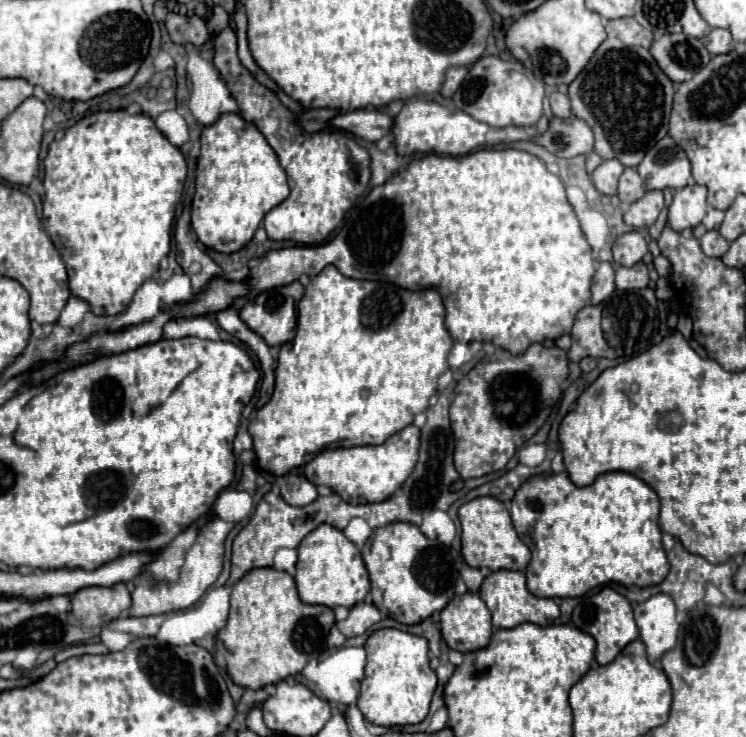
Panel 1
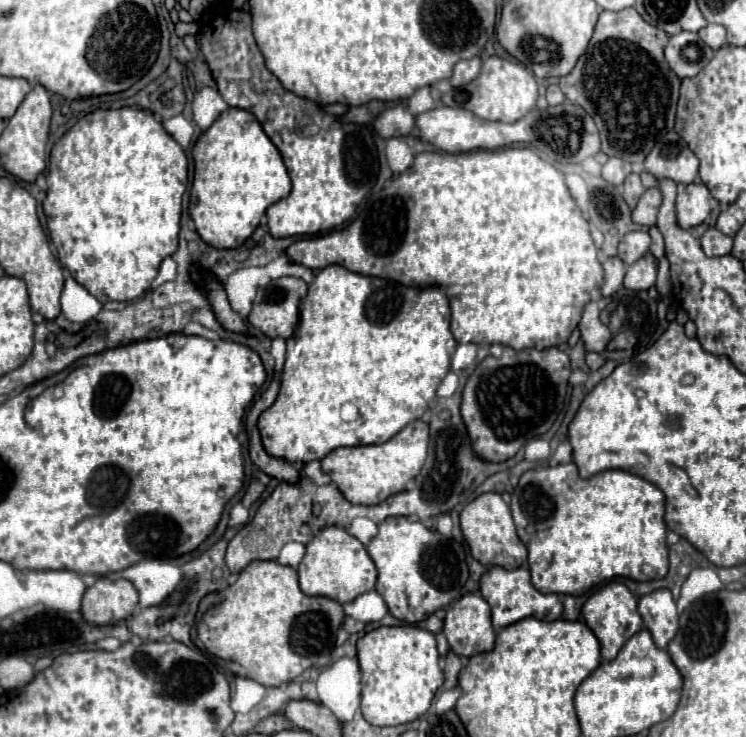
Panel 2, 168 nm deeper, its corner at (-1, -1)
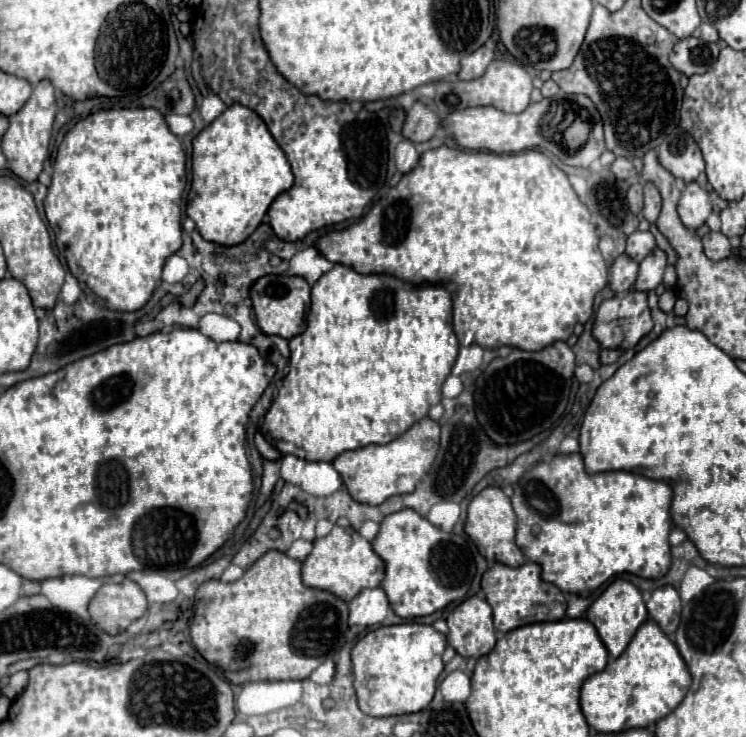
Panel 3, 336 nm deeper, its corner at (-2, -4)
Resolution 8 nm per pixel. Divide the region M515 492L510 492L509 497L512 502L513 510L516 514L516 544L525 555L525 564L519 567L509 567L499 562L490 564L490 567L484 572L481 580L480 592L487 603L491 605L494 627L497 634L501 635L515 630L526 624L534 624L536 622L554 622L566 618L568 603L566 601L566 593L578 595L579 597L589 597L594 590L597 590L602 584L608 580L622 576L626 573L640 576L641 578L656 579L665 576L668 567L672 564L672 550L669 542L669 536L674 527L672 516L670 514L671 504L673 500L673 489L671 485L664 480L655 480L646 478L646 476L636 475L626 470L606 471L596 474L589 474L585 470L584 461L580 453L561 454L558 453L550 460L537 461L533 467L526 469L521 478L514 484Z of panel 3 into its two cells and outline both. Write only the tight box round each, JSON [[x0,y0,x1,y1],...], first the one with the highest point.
[[509,453,674,597],[480,561,568,634]]

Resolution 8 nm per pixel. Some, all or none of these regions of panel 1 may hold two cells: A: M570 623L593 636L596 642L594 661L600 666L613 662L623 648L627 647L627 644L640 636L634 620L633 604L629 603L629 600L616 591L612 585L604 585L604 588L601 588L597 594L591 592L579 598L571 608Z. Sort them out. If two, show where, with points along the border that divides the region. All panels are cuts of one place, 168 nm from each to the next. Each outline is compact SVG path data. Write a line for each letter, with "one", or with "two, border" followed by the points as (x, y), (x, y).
A: one

